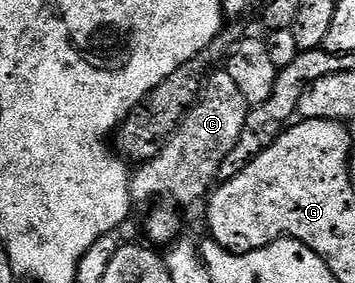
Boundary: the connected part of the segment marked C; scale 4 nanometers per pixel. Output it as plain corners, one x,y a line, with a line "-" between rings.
213,73
205,78
202,96
186,112
185,119
167,140
165,147
151,161
137,166
130,183
135,202
172,197
179,201
176,202
179,206
190,205
202,196
203,200
211,192
220,165
224,159
228,159
228,151
240,143
240,131
244,131
244,123
252,108
244,99
244,91
239,87
238,80
231,73

